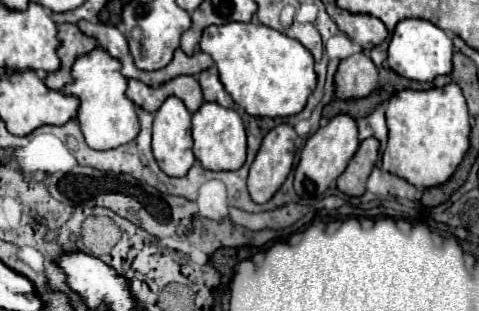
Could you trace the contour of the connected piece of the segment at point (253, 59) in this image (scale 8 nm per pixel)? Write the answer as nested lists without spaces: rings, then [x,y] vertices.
[[[228,22],[222,26],[208,26],[202,34],[200,48],[210,54],[218,66],[220,80],[232,100],[252,116],[294,116],[302,112],[308,96],[316,88],[316,72],[312,54],[294,38],[254,22]]]

